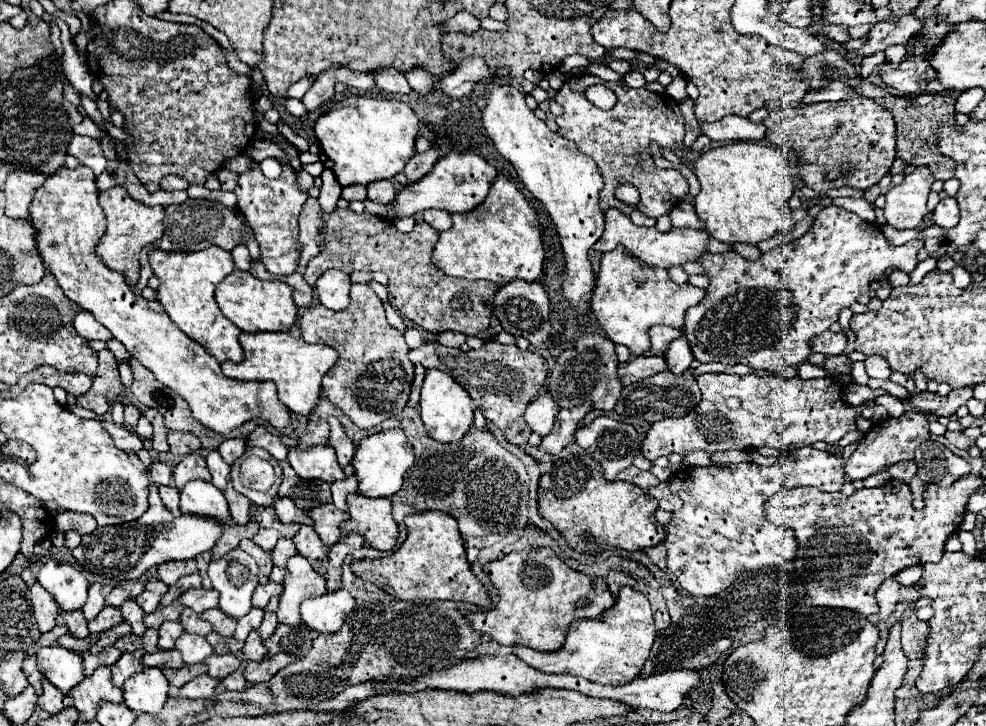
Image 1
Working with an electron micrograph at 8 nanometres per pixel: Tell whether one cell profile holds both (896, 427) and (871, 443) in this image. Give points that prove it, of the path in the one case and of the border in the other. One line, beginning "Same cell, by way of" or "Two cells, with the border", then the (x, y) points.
Same cell, by way of (872, 446)

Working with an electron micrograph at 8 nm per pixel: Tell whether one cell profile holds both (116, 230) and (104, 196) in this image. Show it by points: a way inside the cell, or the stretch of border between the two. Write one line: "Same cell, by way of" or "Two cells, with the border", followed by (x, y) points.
Same cell, by way of (112, 214)

